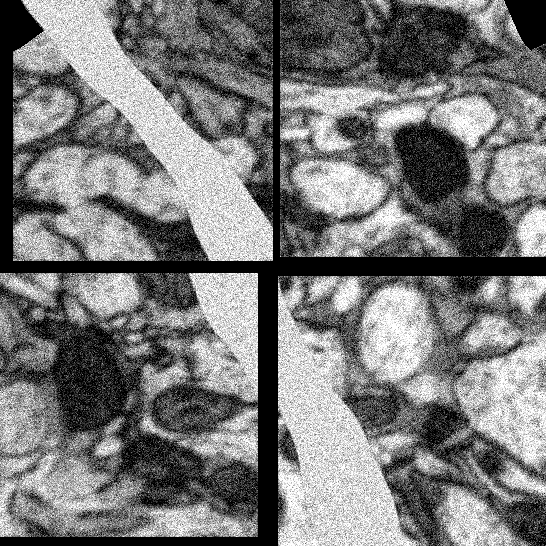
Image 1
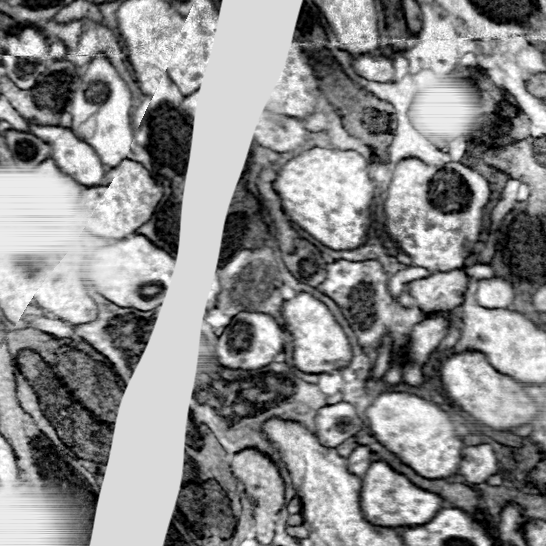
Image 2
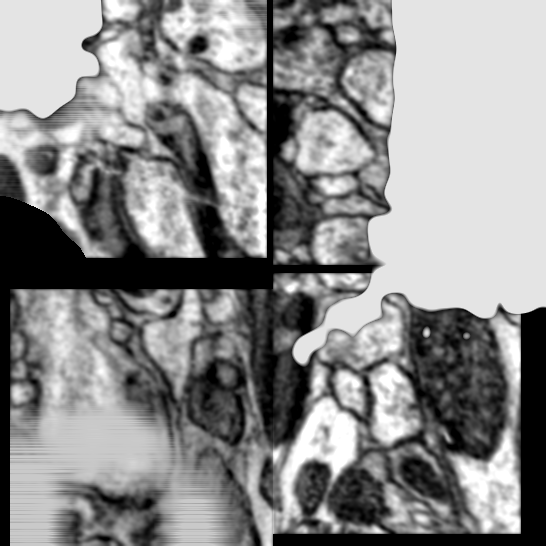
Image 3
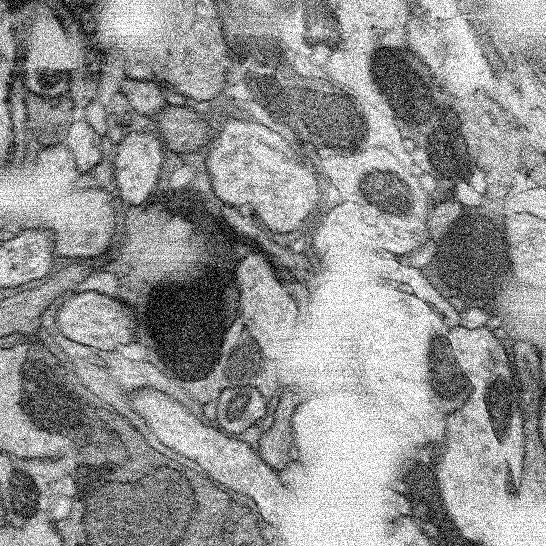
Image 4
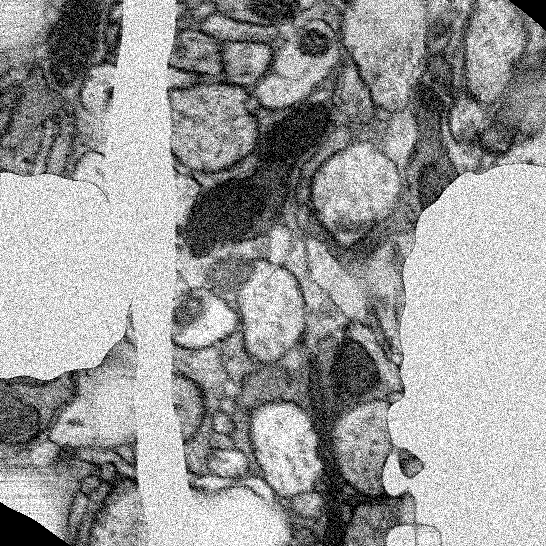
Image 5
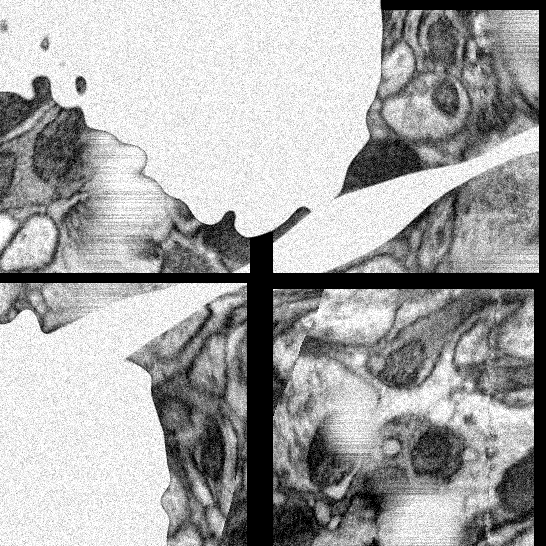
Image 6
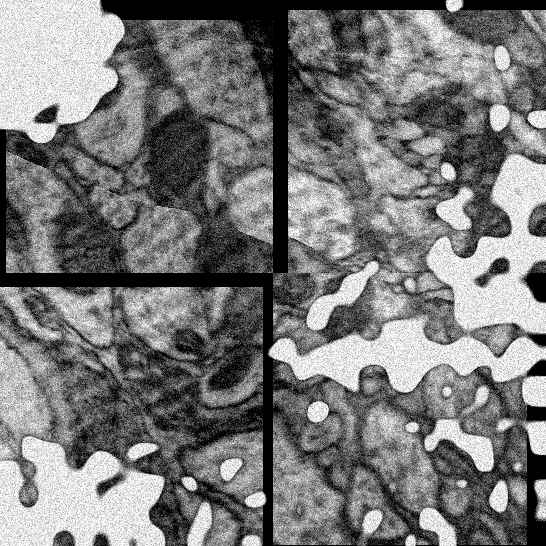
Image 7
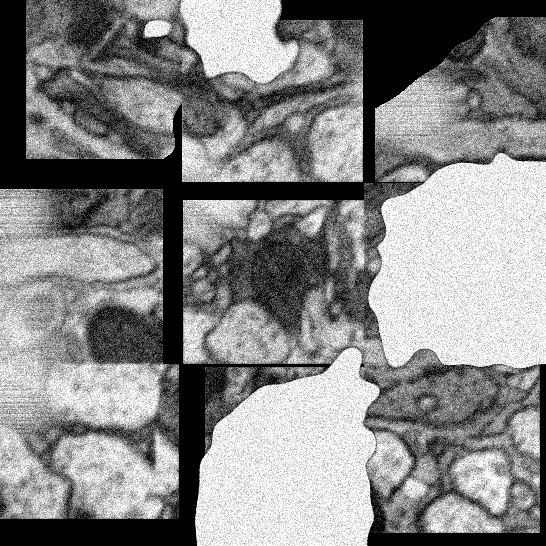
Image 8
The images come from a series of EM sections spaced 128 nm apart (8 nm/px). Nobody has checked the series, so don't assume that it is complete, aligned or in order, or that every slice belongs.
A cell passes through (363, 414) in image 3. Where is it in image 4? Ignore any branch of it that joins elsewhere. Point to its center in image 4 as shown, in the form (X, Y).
(87, 146)

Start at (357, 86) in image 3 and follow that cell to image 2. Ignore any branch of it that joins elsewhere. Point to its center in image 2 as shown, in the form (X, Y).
(481, 391)

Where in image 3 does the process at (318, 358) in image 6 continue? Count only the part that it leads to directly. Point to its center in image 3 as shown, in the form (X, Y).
(353, 249)

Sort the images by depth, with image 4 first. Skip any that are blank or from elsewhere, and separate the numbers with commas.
4, 8, 1, 5, 6, 2, 7, 3

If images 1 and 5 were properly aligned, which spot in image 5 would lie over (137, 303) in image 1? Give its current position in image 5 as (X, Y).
(379, 387)

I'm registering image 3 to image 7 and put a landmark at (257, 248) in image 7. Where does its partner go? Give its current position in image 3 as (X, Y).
(277, 308)

